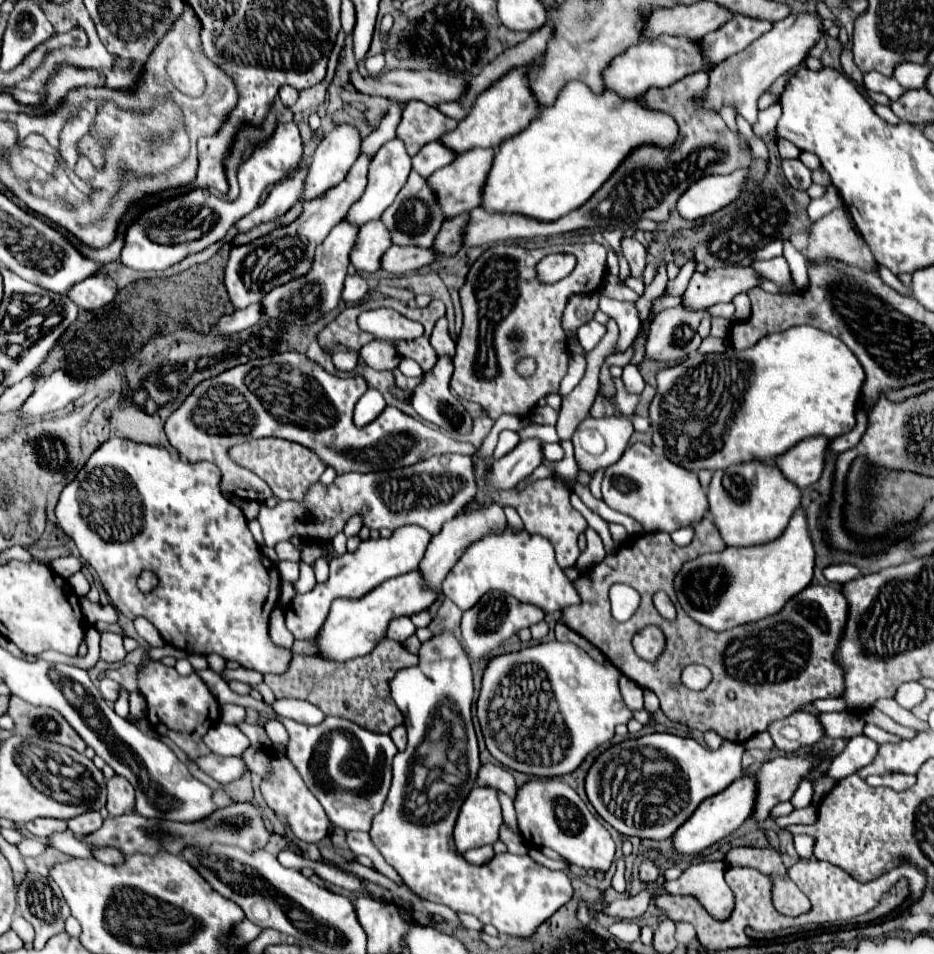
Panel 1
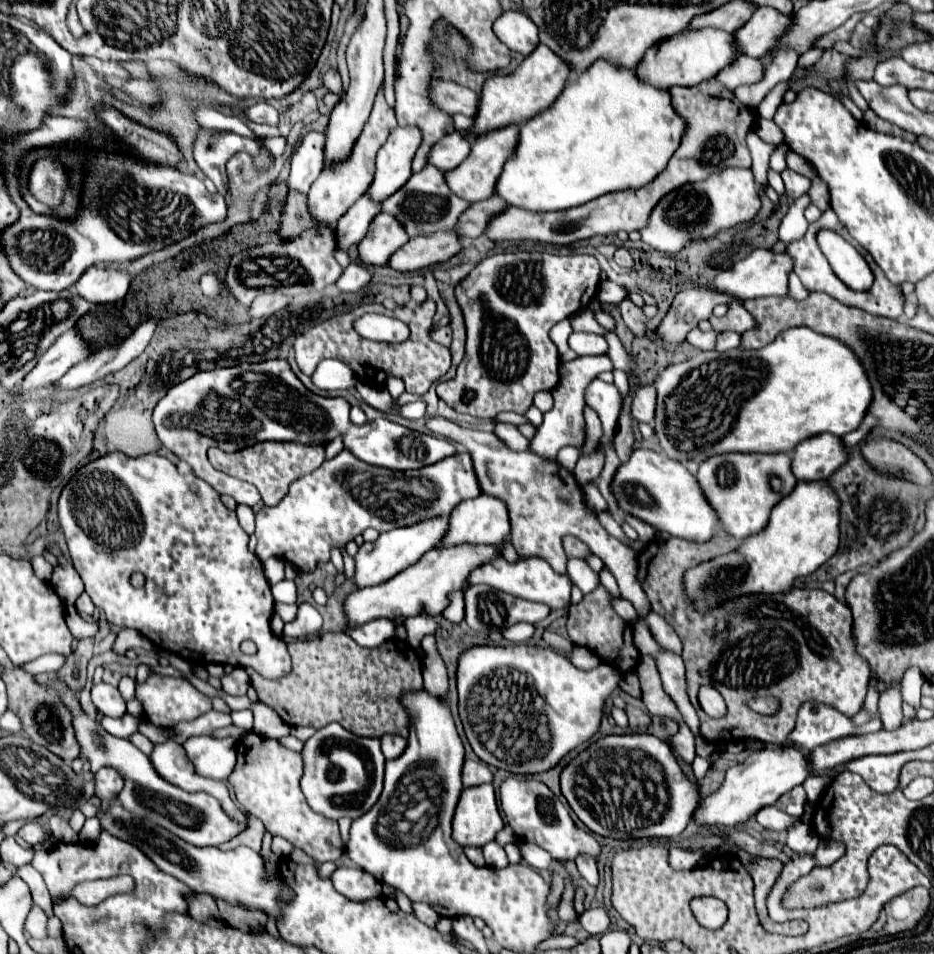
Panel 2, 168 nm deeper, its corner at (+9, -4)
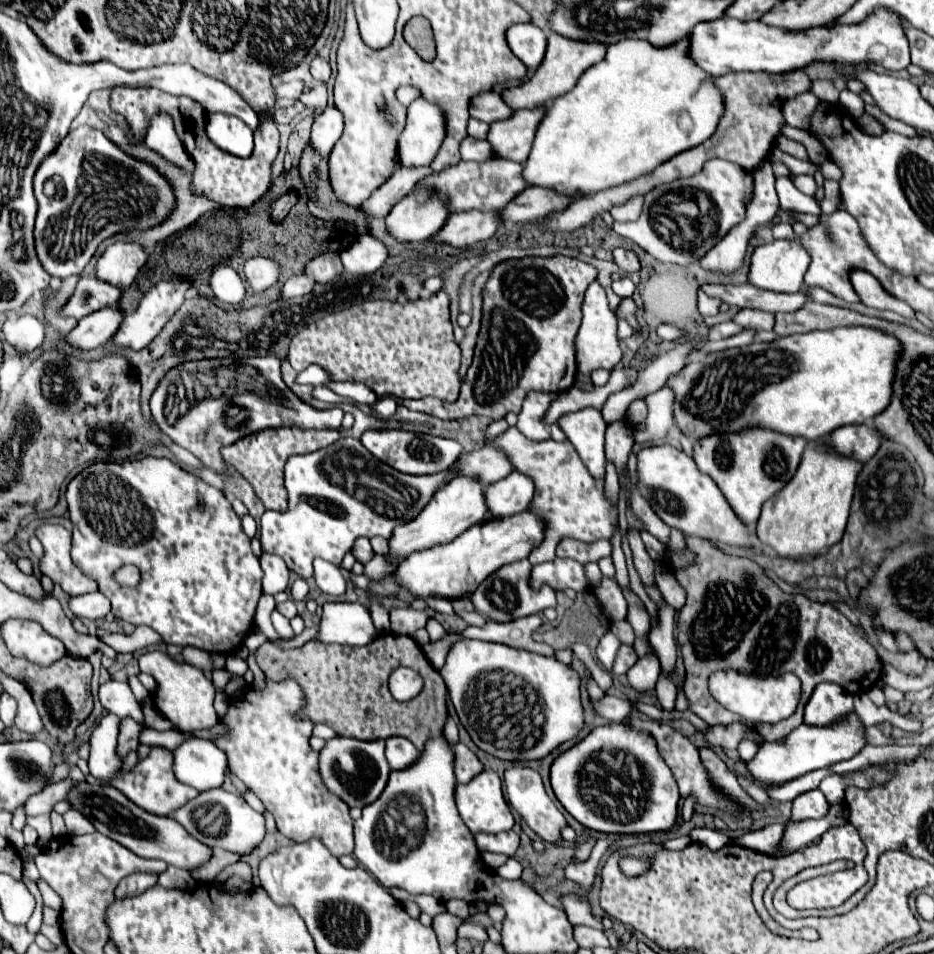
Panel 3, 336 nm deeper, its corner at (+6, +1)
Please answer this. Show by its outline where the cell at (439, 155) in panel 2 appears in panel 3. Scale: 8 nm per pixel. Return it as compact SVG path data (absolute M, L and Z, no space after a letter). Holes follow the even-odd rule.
M467 136L461 142L461 158L463 160L475 160L475 162L487 162L495 158L495 152L487 140L475 140Z

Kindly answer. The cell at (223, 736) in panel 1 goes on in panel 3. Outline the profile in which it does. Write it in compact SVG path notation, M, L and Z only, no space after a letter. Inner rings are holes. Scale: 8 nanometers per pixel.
M189 738L181 742L173 752L173 772L175 778L187 786L193 786L197 792L221 788L225 780L225 768L227 768L227 756L223 750L219 750L211 740L201 738Z

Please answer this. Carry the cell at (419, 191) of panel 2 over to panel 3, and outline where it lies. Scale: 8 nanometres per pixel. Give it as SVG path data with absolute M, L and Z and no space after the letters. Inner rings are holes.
M499 158L493 162L459 162L449 170L433 174L433 178L425 178L425 182L417 186L417 190L431 184L437 186L439 194L449 202L451 214L471 208L477 210L497 210L501 206L505 208L517 194L533 186L523 178L523 164L511 160L499 160Z

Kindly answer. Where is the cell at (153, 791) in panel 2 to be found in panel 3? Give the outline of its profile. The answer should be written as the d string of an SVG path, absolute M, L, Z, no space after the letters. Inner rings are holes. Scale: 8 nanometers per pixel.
M221 788L209 790L205 794L199 794L193 802L185 804L173 818L199 842L203 842L209 848L223 848L227 852L247 856L251 854L265 836L265 818L263 814L255 812L241 796L229 794Z

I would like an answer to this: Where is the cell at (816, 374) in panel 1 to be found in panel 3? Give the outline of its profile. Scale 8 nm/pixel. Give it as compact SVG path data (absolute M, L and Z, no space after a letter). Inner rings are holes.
M851 326L813 330L807 334L777 338L773 342L753 342L745 348L707 354L703 362L687 364L677 376L669 378L667 384L675 390L673 412L677 428L687 436L701 438L715 432L737 432L747 426L765 426L817 442L841 426L871 422L889 406L899 356L899 340L875 328Z

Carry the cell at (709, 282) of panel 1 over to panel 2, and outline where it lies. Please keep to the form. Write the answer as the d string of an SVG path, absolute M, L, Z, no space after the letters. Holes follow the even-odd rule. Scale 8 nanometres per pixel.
M756 249L752 251L752 255L748 255L746 259L738 261L732 269L726 269L722 273L718 273L708 287L714 287L720 293L732 295L736 299L756 299L756 297L770 297L770 295L786 295L786 287L788 287L788 273L792 271L792 263L790 257L786 257L784 253L774 255L768 249Z

